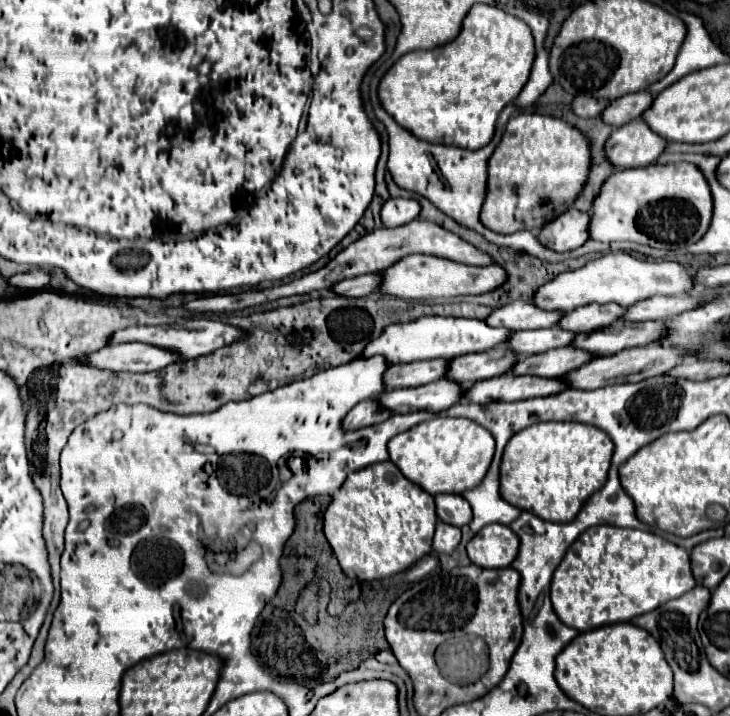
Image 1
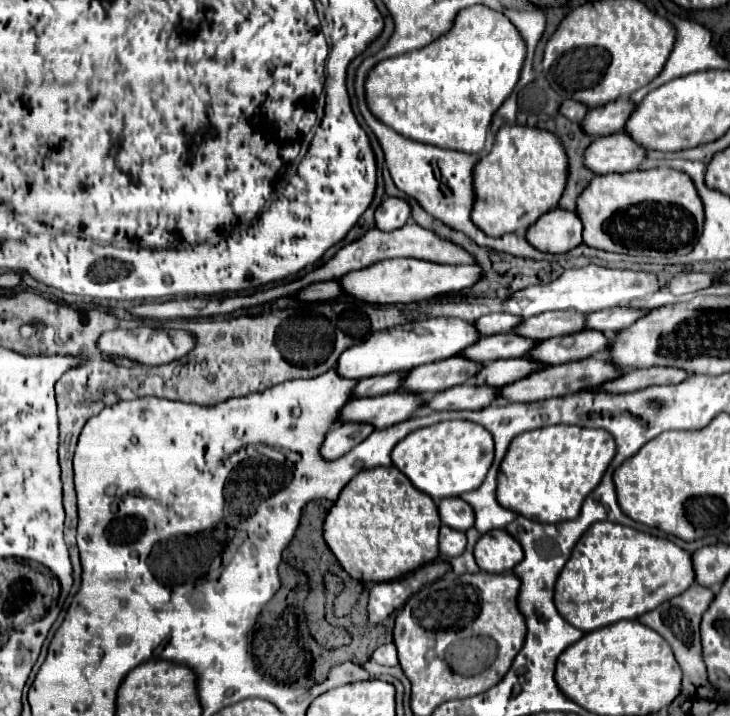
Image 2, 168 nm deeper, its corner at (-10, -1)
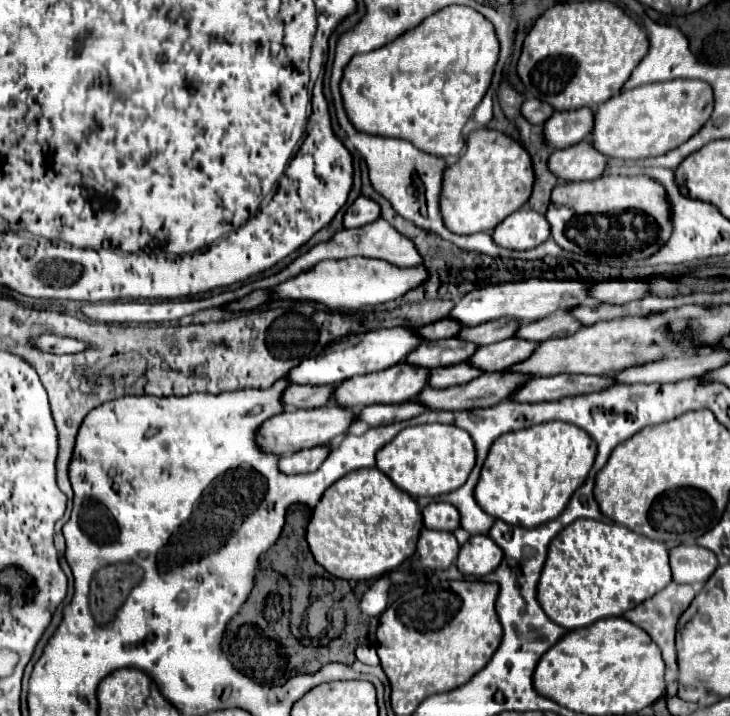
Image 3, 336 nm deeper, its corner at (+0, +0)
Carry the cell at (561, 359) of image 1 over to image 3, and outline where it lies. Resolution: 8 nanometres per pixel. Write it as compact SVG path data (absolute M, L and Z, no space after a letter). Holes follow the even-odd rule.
M462 362L462 364L454 364L454 366L430 370L428 386L432 386L432 388L460 386L460 384L464 384L464 382L470 382L472 378L478 378L478 376L480 376L480 370L476 370L474 366Z

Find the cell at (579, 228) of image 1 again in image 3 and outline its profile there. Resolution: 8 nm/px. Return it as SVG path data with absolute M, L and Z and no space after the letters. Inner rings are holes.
M522 208L510 214L492 230L492 240L508 250L530 250L540 246L550 236L548 222L542 214Z

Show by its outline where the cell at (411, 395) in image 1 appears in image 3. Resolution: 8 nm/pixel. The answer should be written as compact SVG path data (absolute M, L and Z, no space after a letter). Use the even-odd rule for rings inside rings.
M328 404L314 410L292 410L282 412L272 418L268 418L256 432L256 444L262 452L270 452L274 456L286 456L300 452L304 448L314 448L330 442L334 436L340 436L346 432L346 428L354 422L354 412L348 408L340 408L336 404Z

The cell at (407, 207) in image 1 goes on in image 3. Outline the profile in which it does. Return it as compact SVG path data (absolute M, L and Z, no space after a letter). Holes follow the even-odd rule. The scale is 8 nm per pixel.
M356 198L354 204L344 212L344 228L354 229L368 224L368 222L374 222L378 218L378 204L370 198Z

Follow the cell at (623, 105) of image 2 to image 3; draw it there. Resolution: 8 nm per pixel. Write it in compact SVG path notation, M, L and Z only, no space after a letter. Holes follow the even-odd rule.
M570 110L570 112L554 112L544 124L542 124L542 136L546 146L550 148L568 148L572 144L578 144L580 140L588 138L588 130L592 130L592 110Z

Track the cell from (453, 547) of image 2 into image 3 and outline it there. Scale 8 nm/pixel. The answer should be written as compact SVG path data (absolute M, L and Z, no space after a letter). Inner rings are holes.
M422 528L416 546L416 558L422 568L446 570L456 562L458 548L460 546L452 532L436 532Z

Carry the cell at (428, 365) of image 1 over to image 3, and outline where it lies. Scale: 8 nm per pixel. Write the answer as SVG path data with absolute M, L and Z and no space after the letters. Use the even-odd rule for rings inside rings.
M292 384L282 394L284 410L328 406L332 402L332 388L334 386L298 386L298 384Z

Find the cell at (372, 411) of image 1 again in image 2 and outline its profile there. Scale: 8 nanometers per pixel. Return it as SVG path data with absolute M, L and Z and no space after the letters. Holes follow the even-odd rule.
M344 421L344 423L340 423L328 431L326 445L322 447L322 455L328 459L338 459L346 451L356 447L372 431L374 431L374 425L370 425L370 423Z

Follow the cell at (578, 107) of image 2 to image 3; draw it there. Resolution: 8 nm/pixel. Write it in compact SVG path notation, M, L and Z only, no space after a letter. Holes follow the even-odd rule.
M524 100L520 106L522 116L530 122L530 124L542 124L544 120L548 120L548 116L552 114L552 108L548 104L542 104L540 100Z

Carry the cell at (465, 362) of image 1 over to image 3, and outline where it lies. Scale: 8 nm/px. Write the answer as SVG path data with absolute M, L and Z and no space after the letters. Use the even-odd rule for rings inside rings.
M400 362L392 368L380 370L376 374L366 374L366 376L354 376L344 380L342 384L336 386L336 390L332 392L332 398L338 402L338 406L342 408L364 408L370 404L398 404L398 402L408 402L412 400L416 394L420 394L420 390L426 386L426 378L428 378L428 368L420 368L420 366L408 366L406 362Z

